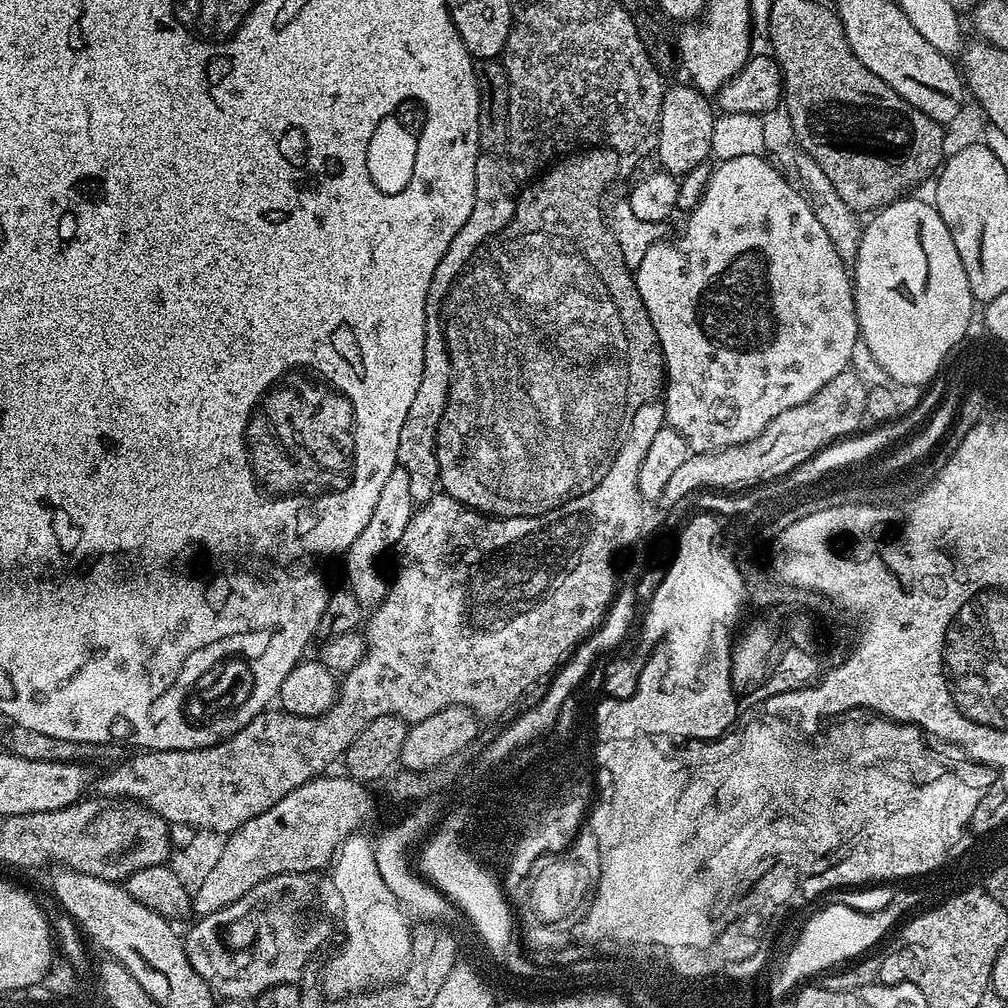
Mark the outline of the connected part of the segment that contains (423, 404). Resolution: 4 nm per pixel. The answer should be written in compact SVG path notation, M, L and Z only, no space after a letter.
M481 154L474 162L474 207L470 210L470 218L458 234L454 234L454 242L446 246L446 254L442 254L442 262L438 262L438 270L434 270L434 278L430 278L430 290L426 294L426 330L424 331L424 357L422 358L422 382L418 382L418 391L414 394L414 402L410 402L410 411L406 414L406 422L402 422L402 434L398 434L398 464L410 474L410 494L417 505L425 504L432 496L437 495L440 475L438 474L438 458L436 457L436 439L438 438L438 422L442 422L442 414L446 410L448 391L452 385L452 360L448 357L448 344L444 340L444 322L442 305L447 301L452 285L460 279L461 272L468 266L468 261L491 236L501 232L514 218L516 198L518 195L517 177L513 176L509 165L499 156Z

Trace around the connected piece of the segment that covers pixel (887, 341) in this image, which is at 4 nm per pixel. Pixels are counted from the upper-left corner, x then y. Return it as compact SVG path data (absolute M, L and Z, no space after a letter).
M912 198L887 204L869 219L873 219L869 224L867 221L863 225L850 275L862 343L869 347L870 354L893 385L927 386L941 375L940 367L946 364L951 341L956 341L956 335L971 325L974 301L966 266L958 258L954 238L950 238L950 230L942 222L935 203L908 199Z

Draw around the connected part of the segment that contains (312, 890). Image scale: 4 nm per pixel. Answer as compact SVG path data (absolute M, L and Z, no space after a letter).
M319 871L278 874L258 883L232 905L196 920L197 924L189 930L188 936L183 937L184 949L190 966L194 966L217 997L252 1002L270 990L270 986L294 984L305 975L304 967L324 944L324 907L334 900L329 881L320 876Z

